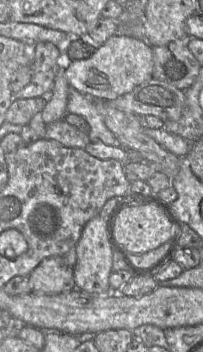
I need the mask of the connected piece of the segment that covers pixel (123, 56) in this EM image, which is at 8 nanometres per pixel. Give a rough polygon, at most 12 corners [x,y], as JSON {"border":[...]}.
{"border":[[111,36],[64,60],[70,87],[114,100],[153,77],[146,40]]}

